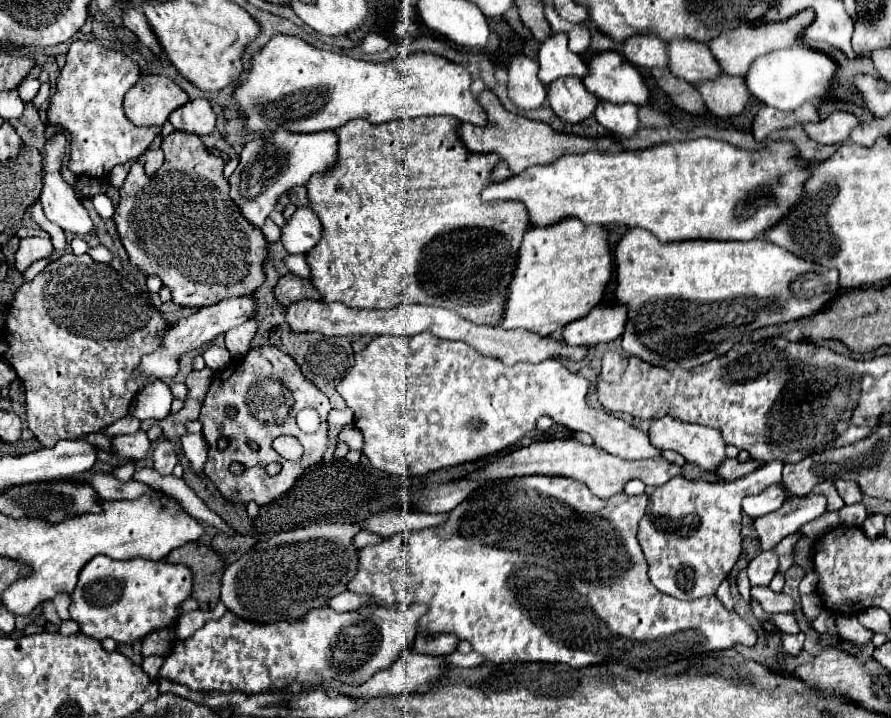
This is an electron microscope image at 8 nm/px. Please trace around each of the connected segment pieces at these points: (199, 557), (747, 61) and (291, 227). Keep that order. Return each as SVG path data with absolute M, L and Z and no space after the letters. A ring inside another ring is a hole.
M196 542L184 544L166 556L166 562L182 564L192 570L192 598L202 610L212 610L220 598L220 576L224 562L210 546L198 546Z
M802 10L800 14L784 20L784 22L768 22L768 24L760 24L760 26L752 26L742 22L738 28L722 32L716 40L710 42L710 50L714 52L718 64L722 66L722 70L730 76L740 76L744 78L752 66L752 62L758 56L764 56L768 52L774 50L782 50L782 48L794 48L800 44L800 38L804 34L804 28L810 26L810 22L814 22L814 12L812 10ZM768 28L768 30L762 30Z
M298 208L282 226L282 244L290 254L308 252L316 240L320 240L320 224L310 208Z

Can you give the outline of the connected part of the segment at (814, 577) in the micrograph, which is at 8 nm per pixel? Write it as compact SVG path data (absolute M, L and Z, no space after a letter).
M810 570L808 571L800 585L799 585L799 593L800 594L809 594L811 592L814 592L817 588L817 583L818 583L818 575L816 574L816 572L814 570Z

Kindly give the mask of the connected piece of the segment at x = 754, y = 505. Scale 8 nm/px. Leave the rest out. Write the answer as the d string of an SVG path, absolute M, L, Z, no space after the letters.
M770 486L756 496L746 496L742 500L742 510L750 518L760 518L770 512L776 512L782 504L784 504L784 492L778 486Z

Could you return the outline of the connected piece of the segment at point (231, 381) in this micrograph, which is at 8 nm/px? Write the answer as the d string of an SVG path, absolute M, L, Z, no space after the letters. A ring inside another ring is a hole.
M274 346L252 348L246 354L246 358L214 374L208 394L204 398L200 410L200 422L204 426L202 434L208 442L208 462L204 466L204 474L216 484L220 494L234 504L248 504L250 500L254 500L260 506L270 504L272 500L286 494L310 466L322 462L322 456L330 444L330 426L328 426L330 410L332 406L328 398L314 384L306 382L306 378L298 370L298 364L290 356L286 356ZM228 406L234 406L238 410L234 420L226 416ZM308 406L318 408L318 414L322 418L322 424L314 434L304 434L296 426L296 414ZM258 412L264 412L264 416L258 416ZM286 434L294 436L304 448L304 454L298 462L284 460L272 448L272 442L278 436ZM222 438L228 440L228 446L224 450L218 450L218 440ZM232 462L244 464L246 472L238 478L232 476L230 472ZM270 462L282 464L282 472L278 476L268 476L264 472L264 466L268 466Z

